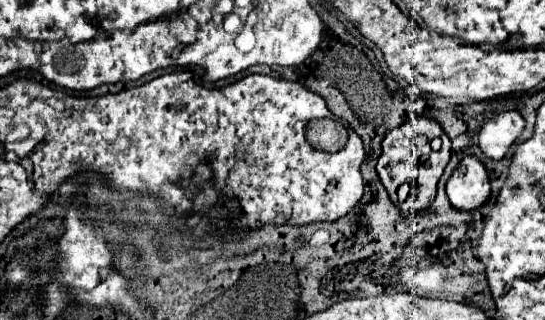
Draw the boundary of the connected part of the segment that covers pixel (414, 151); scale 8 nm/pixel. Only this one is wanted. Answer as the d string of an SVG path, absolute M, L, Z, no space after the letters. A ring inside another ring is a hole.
M414 115L410 119L406 119L400 127L392 129L386 133L384 141L382 141L382 155L378 159L376 171L378 177L382 181L382 185L386 187L390 199L400 207L400 211L408 217L408 221L414 221L414 215L426 207L430 207L434 195L436 195L436 185L440 175L444 173L444 167L450 161L450 139L444 133L444 129L440 127L440 123L432 121L426 115ZM440 137L442 139L442 147L440 151L432 151L430 149L430 141ZM402 185L408 185L408 195L404 201L400 201L398 197L398 189Z

